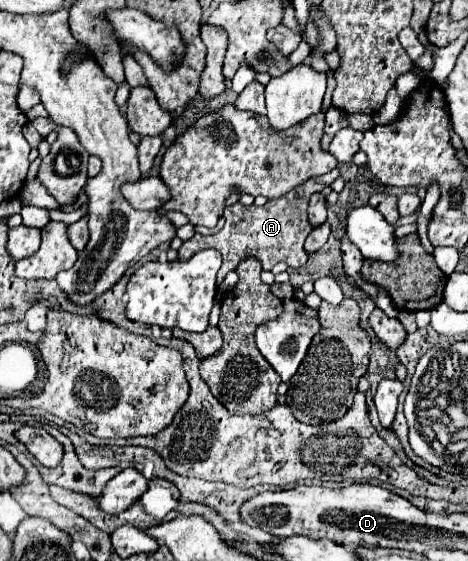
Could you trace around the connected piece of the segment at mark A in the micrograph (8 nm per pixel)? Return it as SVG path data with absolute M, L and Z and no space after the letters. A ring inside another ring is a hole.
M336 167L331 172L324 174L324 176L320 176L320 178L306 180L304 184L294 188L294 192L288 192L286 196L282 196L278 200L268 200L264 206L256 206L256 204L242 206L240 202L236 202L232 206L226 206L224 208L224 218L226 218L224 228L218 234L212 234L212 236L194 234L190 240L186 240L180 246L178 260L192 258L192 254L196 254L196 252L200 252L204 248L216 248L224 258L222 270L218 274L218 284L222 282L226 272L236 270L238 262L242 258L250 256L250 254L256 256L262 262L264 270L272 270L274 264L278 264L278 262L286 262L292 268L304 266L306 260L308 260L308 254L304 250L304 240L312 232L312 224L310 224L308 212L306 212L308 200L310 200L310 196L314 192L328 188L339 176L340 170Z

